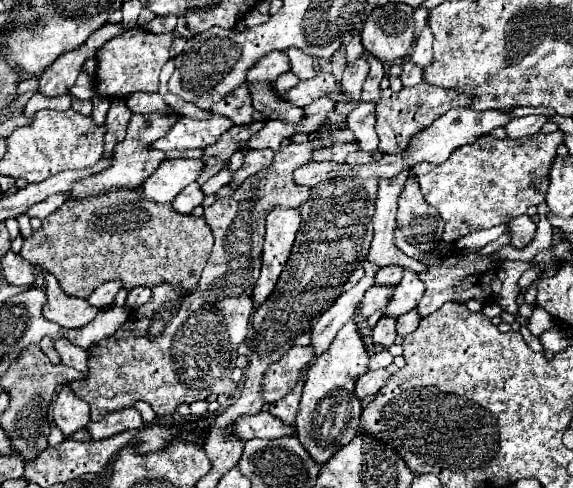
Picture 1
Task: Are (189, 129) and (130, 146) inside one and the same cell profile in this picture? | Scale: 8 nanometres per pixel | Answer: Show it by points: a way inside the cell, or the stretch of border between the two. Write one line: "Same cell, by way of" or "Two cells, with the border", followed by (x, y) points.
Two cells, with the border (165, 152), (151, 151), (149, 145), (153, 141), (164, 137), (165, 133), (168, 133), (169, 129), (177, 121)

